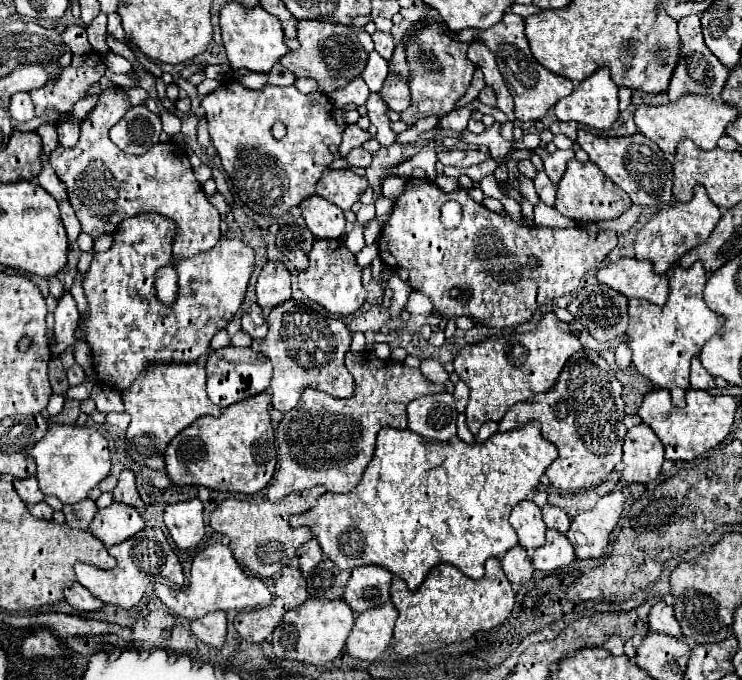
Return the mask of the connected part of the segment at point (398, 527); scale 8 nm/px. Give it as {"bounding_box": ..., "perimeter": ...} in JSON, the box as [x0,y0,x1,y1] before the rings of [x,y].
{"bounding_box":[290,420,556,590],"perimeter":[[[536,420],[510,432],[496,432],[484,444],[466,444],[458,436],[444,442],[424,440],[410,430],[384,426],[378,432],[374,456],[358,486],[346,494],[324,492],[312,510],[290,516],[290,526],[310,528],[322,552],[340,570],[352,570],[364,564],[384,566],[400,576],[410,590],[416,590],[430,568],[446,562],[462,570],[468,578],[478,580],[484,576],[484,562],[488,558],[498,558],[518,544],[516,532],[508,522],[510,512],[538,486],[540,476],[556,456],[556,446],[540,436],[540,424]]]}

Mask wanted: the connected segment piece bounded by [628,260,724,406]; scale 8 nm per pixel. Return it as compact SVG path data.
M694 262L690 268L672 264L668 268L670 294L664 306L656 306L648 300L632 298L628 304L628 346L632 350L632 364L636 370L652 380L660 388L668 388L676 406L684 406L684 394L690 388L690 360L700 354L702 346L724 324L724 316L712 312L704 302L706 270L702 262Z

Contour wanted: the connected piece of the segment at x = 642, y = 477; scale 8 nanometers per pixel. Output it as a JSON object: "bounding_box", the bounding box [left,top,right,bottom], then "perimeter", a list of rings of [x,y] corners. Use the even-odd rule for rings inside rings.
{"bounding_box":[622,424,664,484],"perimeter":[[[638,424],[626,432],[622,462],[626,482],[646,484],[654,480],[662,468],[664,446],[646,424]]]}

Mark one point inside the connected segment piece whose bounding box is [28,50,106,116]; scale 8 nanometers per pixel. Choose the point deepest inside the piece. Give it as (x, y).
(59, 94)

